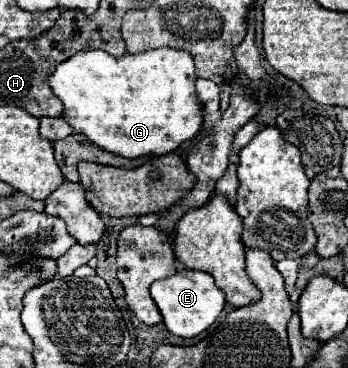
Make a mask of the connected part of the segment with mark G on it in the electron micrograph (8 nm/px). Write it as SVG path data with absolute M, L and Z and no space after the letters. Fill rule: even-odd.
M157 48L141 54L123 54L113 58L105 50L83 50L73 54L69 60L61 62L55 72L47 78L53 94L63 104L63 118L73 128L73 132L85 134L89 142L101 146L103 150L125 156L163 156L183 142L193 140L203 128L203 112L195 96L195 68L193 58L185 50Z

